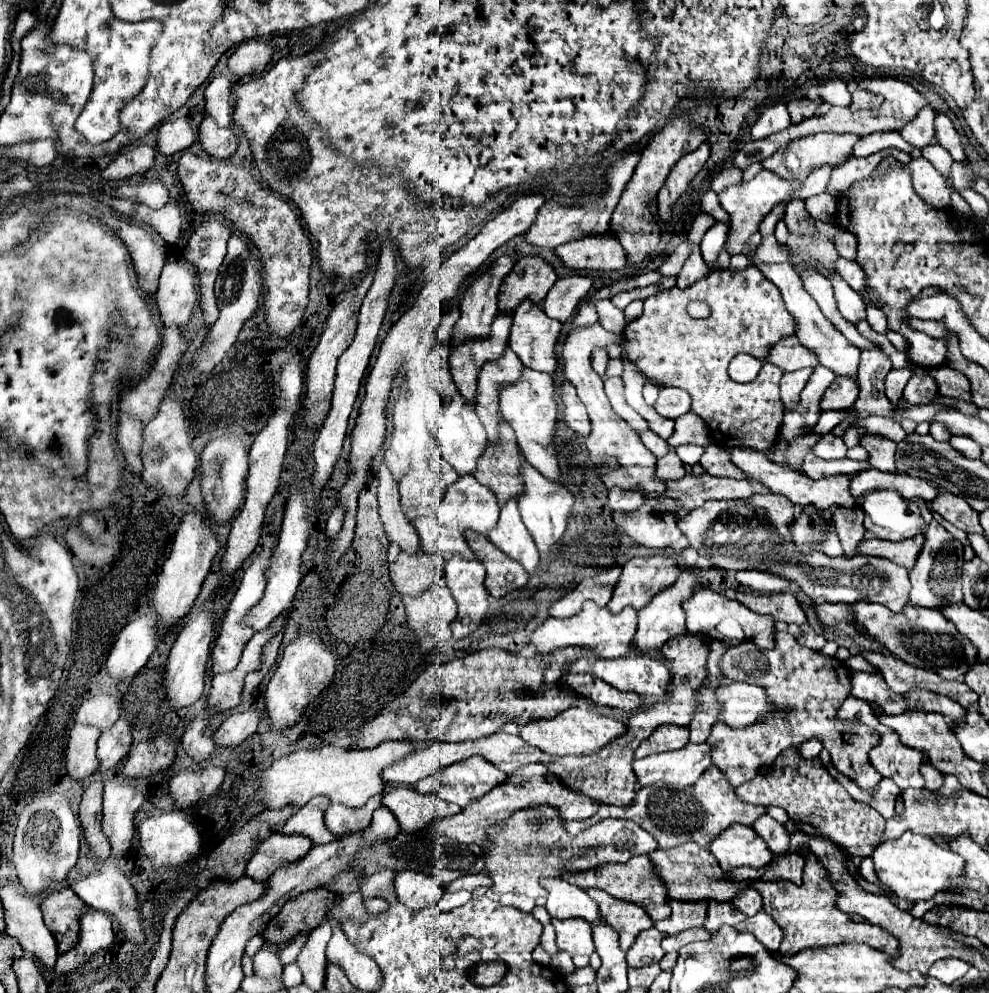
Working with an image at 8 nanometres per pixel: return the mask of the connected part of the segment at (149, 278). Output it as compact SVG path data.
M126 221L118 225L116 235L124 241L124 245L130 251L140 289L146 293L156 293L158 277L166 261L166 251L158 245L158 237L150 229Z

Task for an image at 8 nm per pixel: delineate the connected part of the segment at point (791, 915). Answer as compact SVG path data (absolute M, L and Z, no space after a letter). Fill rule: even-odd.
M808 851L804 867L802 885L792 885L785 880L772 883L772 881L760 881L756 885L756 891L760 891L764 899L764 911L782 927L784 938L779 952L788 955L796 954L802 949L816 949L816 947L834 947L844 943L864 943L872 949L884 951L890 957L898 957L900 943L894 935L884 931L882 927L874 925L860 925L850 919L848 913L840 911L836 907L838 891L830 883L830 873L820 861L814 857L812 851Z

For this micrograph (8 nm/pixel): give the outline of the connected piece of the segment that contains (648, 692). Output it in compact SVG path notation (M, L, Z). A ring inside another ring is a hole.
M648 655L598 661L590 673L604 679L618 691L634 691L642 699L660 699L668 691L670 669Z

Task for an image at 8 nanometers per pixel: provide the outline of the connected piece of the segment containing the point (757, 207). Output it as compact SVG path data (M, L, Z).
M762 169L752 181L736 183L736 185L724 189L722 193L718 193L722 207L730 215L730 231L728 231L724 249L730 255L748 255L750 237L752 237L752 233L758 231L760 221L768 215L768 211L772 211L772 205L776 205L776 201L784 201L784 197L788 197L788 193L792 193L792 189L796 189L796 185L800 185L800 183L798 181L784 181L782 177L776 177L776 173Z

